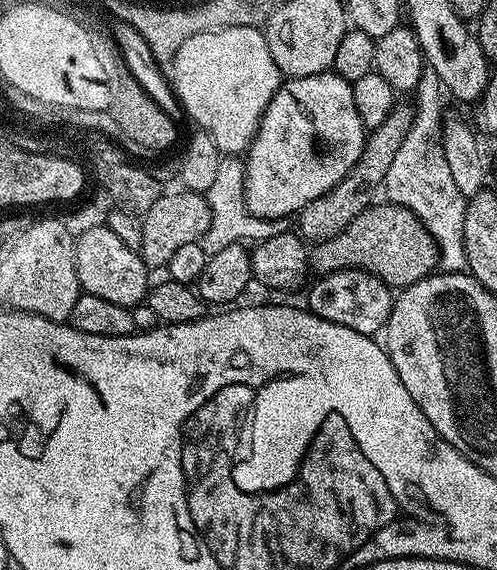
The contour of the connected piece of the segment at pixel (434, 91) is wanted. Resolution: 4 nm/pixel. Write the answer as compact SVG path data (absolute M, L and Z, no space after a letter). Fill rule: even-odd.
M425 65L414 97L416 102L414 101L415 116L412 126L398 148L393 163L375 188L372 203L392 203L410 208L436 240L440 249L439 271L446 274L465 273L468 264L463 232L468 199L453 179L442 146L442 125L446 119L444 110L452 104L452 93L438 76L438 72L432 66Z

